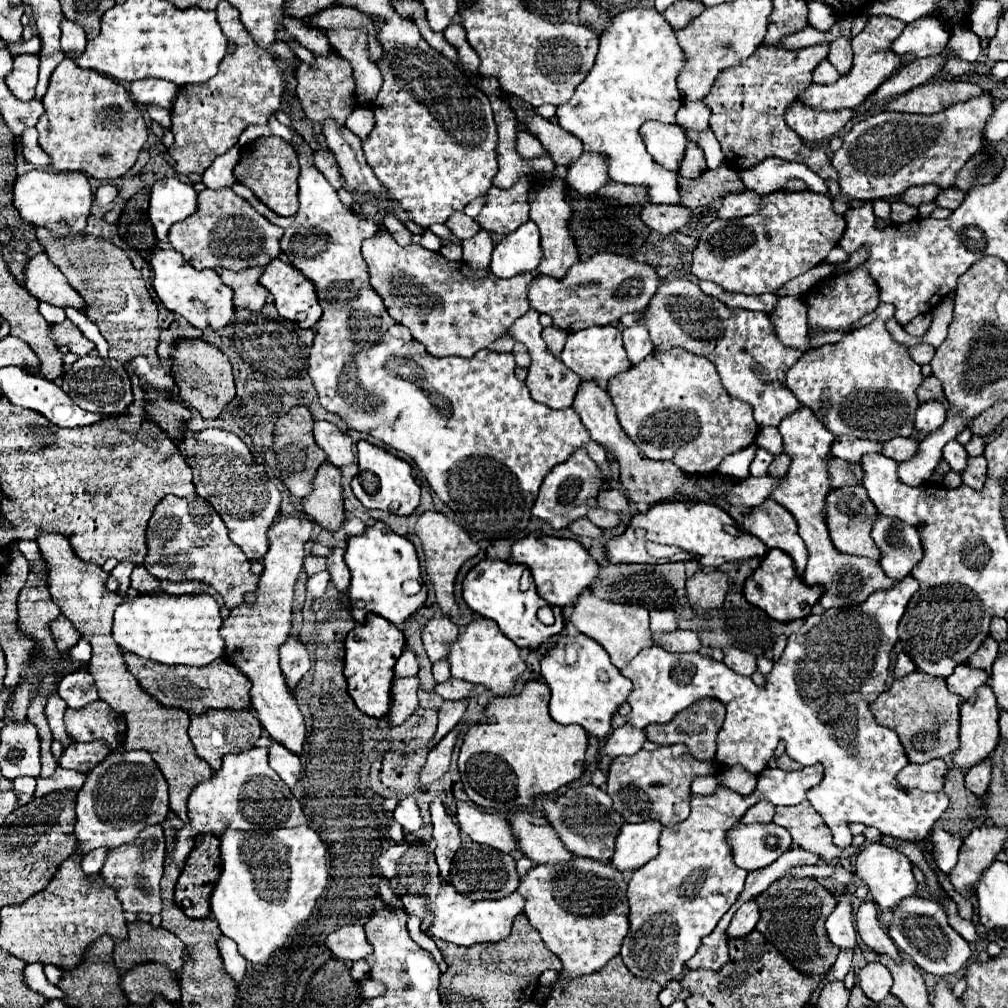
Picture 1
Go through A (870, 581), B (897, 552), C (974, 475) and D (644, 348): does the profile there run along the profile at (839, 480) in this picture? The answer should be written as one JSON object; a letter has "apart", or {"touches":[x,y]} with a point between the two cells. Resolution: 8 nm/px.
{"A":{"touches":[827,472]},"B":"apart","C":"apart","D":"apart"}

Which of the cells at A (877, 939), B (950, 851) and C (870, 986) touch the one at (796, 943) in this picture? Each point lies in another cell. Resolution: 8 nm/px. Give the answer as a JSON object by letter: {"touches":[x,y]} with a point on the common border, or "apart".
{"A":"apart","B":"apart","C":"apart"}

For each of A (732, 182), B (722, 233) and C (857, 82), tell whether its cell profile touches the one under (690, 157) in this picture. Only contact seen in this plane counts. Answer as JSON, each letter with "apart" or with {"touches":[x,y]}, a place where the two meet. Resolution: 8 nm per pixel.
{"A":{"touches":[695,177]},"B":"apart","C":"apart"}

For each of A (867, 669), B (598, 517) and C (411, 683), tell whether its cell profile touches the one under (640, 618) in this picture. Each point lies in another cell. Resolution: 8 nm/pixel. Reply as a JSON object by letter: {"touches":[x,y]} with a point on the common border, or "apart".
{"A":{"touches":[635,656]},"B":"apart","C":"apart"}

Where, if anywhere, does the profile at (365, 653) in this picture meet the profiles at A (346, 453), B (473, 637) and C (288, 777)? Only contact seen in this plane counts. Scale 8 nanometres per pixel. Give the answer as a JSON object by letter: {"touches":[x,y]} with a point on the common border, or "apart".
{"A":"apart","B":"apart","C":"apart"}

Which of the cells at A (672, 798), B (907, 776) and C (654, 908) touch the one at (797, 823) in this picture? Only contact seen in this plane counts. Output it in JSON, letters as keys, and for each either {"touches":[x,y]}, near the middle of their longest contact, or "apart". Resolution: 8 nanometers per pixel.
{"A":"apart","B":"apart","C":{"touches":[791,805]}}

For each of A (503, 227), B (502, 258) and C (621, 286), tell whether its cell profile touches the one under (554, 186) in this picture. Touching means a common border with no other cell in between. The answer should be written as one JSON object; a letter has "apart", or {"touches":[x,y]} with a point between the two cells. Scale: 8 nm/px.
{"A":{"touches":[528,202]},"B":{"touches":[539,242]},"C":{"touches":[555,276]}}

